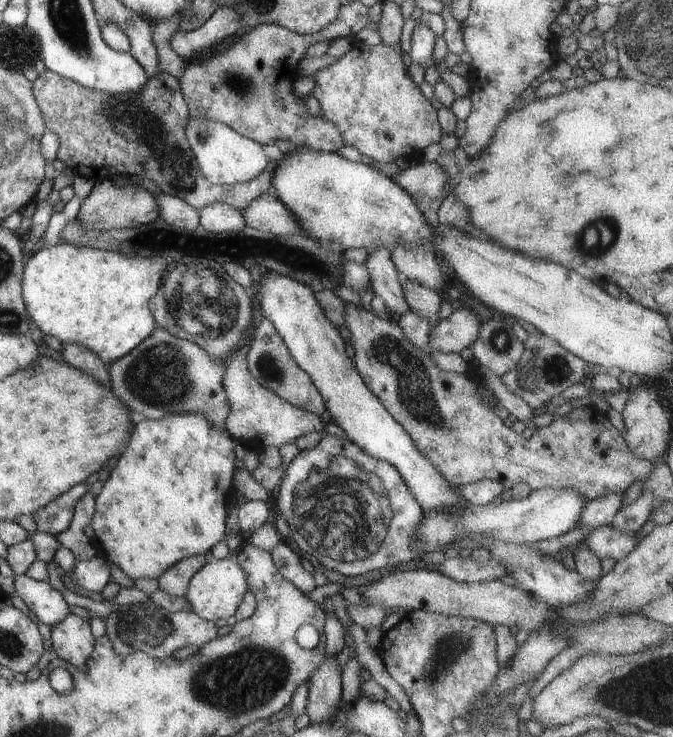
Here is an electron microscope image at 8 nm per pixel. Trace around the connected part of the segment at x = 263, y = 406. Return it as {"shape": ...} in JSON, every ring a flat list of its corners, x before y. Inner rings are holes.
{"shape":[[182,256,173,260,161,280,158,292,149,302,157,326,179,339,197,343,216,362,228,360,222,378,222,386,230,402,230,412,225,421,227,431,236,441,259,452,265,447,280,448,283,444,294,443,309,432,319,432,324,437,327,435,320,415,286,402,275,392,258,384,250,374,247,356,253,340,246,338,254,337,255,329,249,290,234,282,216,260,200,256]]}

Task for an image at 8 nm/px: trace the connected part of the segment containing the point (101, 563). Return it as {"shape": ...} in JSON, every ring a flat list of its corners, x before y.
{"shape":[[98,554,88,560,76,561,74,567,67,576,70,576,83,590,100,592,112,578,110,564,106,558]]}

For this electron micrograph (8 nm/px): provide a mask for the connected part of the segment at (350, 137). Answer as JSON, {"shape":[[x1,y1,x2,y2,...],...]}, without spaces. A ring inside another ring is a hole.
{"shape":[[384,42,376,45,360,44,351,46,351,50,336,60,334,64,315,72,312,96,320,104,320,115,338,126,342,132,344,145,352,146,369,160,381,163,396,162,398,158,423,152,429,144,439,142,441,126,437,110,427,100,418,86,408,75,408,69,402,62,405,45,386,46]]}

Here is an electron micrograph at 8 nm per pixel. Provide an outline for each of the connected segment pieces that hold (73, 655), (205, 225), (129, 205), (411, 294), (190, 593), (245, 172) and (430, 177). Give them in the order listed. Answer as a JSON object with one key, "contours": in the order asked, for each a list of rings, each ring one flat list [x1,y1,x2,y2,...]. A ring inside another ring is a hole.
{"contours":[[[69,613,62,622,51,626,51,642,58,657,81,668,94,650,95,637,88,621]],[[210,204,200,210,200,226,209,234,217,236,224,232,230,233,242,230,245,225,243,213,228,204]],[[108,180,97,182,89,196,81,200,80,203,81,206,76,220,86,230,100,232,112,230,112,228,132,228,160,219,160,208,158,208,156,198,152,196,150,191,136,183,119,188]],[[404,278,401,285,410,311,416,312,420,318,426,318,428,322,432,322,432,325,440,321,438,309,442,299,436,290,424,288,422,284,408,278]],[[236,555,216,559,216,562,205,564,190,580,186,590,186,600,190,603,190,610,204,620,214,621,220,618,228,619,236,614,244,592,248,590,246,572,235,559]],[[189,118,189,122,185,125,185,137,196,155,203,177,212,184,226,186,242,184,254,180,254,177,268,166,269,158,263,146,216,120]],[[434,160,400,170,391,179,407,190,415,200,424,197,434,201,436,198,442,198,442,188,446,188,450,176]]]}

